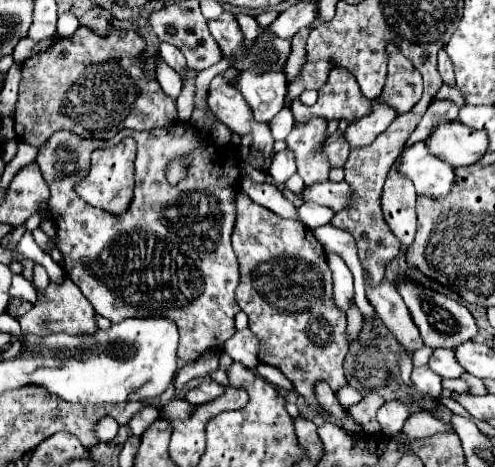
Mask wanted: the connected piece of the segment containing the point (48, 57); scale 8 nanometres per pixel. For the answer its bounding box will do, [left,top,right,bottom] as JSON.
[15,26,177,148]

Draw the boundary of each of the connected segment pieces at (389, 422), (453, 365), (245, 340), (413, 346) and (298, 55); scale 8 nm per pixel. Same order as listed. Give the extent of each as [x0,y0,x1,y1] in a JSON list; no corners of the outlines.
[[377,402,411,434],[427,348,465,378],[223,328,259,370],[367,280,423,352],[285,28,311,82]]

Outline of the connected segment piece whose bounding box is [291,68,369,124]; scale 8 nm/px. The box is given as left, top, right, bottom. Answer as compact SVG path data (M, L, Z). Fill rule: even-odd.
M333 68L323 88L319 88L317 104L291 104L291 112L301 124L309 122L309 118L313 116L327 118L327 122L347 120L347 124L353 124L369 114L369 98L363 96L351 72L343 68Z

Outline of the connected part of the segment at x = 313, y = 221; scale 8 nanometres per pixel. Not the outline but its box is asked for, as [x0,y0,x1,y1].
[297,202,333,230]

